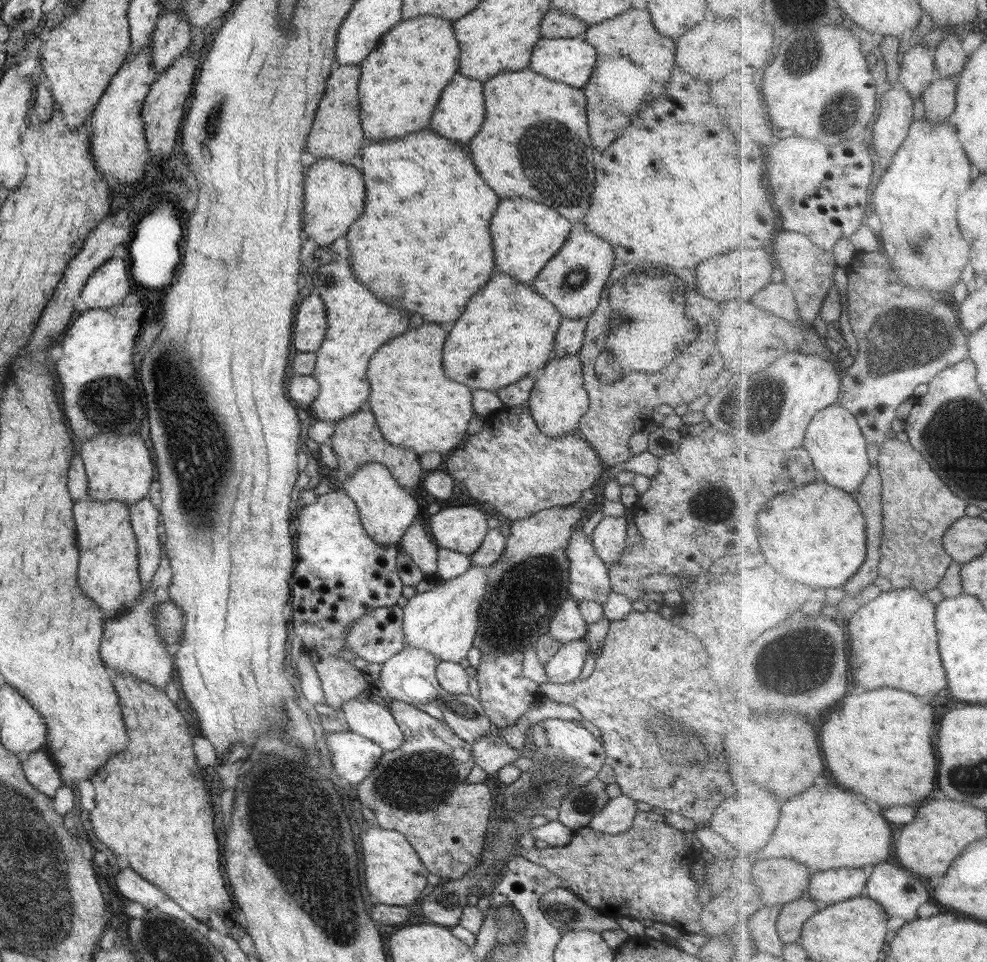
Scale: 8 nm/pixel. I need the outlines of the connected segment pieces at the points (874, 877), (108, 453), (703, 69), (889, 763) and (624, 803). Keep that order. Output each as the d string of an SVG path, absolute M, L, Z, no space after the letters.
M885 862L874 868L871 874L870 882L868 882L868 896L878 899L892 917L905 918L907 922L918 919L918 910L922 904L932 900L932 890L924 884L924 880L920 875L902 866Z
M102 433L86 440L68 472L68 490L74 502L90 498L102 502L118 500L130 506L148 496L154 488L152 454L140 434Z
M708 16L675 40L675 66L706 82L722 80L734 72L734 18Z
M882 688L846 696L840 708L832 711L822 740L830 768L842 786L876 800L884 808L898 804L916 806L932 796L938 786L940 762L934 746L938 730L936 706L926 704L916 694Z
M619 795L608 800L604 810L592 818L589 827L598 832L618 835L633 826L638 811L636 801L626 795Z

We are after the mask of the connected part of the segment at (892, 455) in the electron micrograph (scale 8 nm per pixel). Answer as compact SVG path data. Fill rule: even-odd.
M890 439L881 449L885 531L880 576L889 579L896 589L934 590L955 562L944 538L954 523L968 516L968 502L940 478L910 440Z

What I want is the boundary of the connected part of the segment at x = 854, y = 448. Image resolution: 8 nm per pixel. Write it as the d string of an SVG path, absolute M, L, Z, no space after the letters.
M836 403L822 410L808 429L805 447L814 457L821 478L824 476L832 485L857 495L872 471L868 437L862 430L858 417L848 408Z

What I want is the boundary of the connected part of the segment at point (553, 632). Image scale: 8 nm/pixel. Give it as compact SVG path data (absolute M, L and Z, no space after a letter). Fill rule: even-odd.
M573 598L560 604L549 622L548 634L560 643L567 643L581 639L587 630L587 622L584 620L578 601Z

